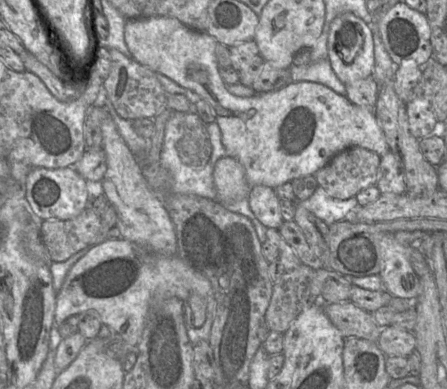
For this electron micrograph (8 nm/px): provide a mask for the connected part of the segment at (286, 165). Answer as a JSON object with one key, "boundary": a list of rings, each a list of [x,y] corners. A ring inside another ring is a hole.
{"boundary":[[[154,16],[127,19],[124,39],[134,60],[194,92],[210,104],[215,111],[215,122],[220,128],[226,155],[243,166],[247,182],[251,186],[265,185],[275,189],[293,179],[314,175],[337,153],[350,147],[363,147],[380,156],[390,151],[373,109],[357,106],[346,96],[337,94],[321,83],[290,81],[278,89],[255,93],[250,97],[230,94],[216,62],[215,49],[219,43],[205,31],[191,29],[175,18]]]}

